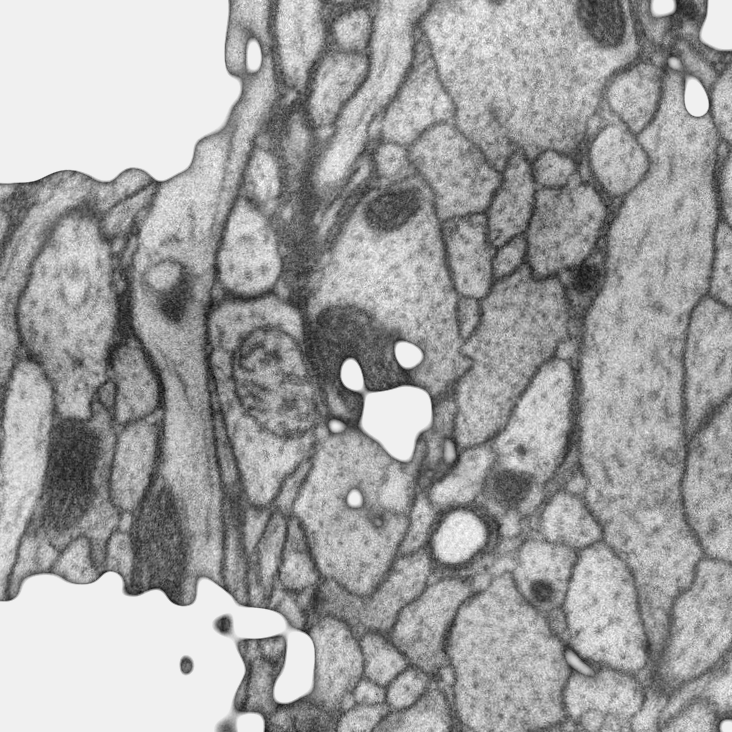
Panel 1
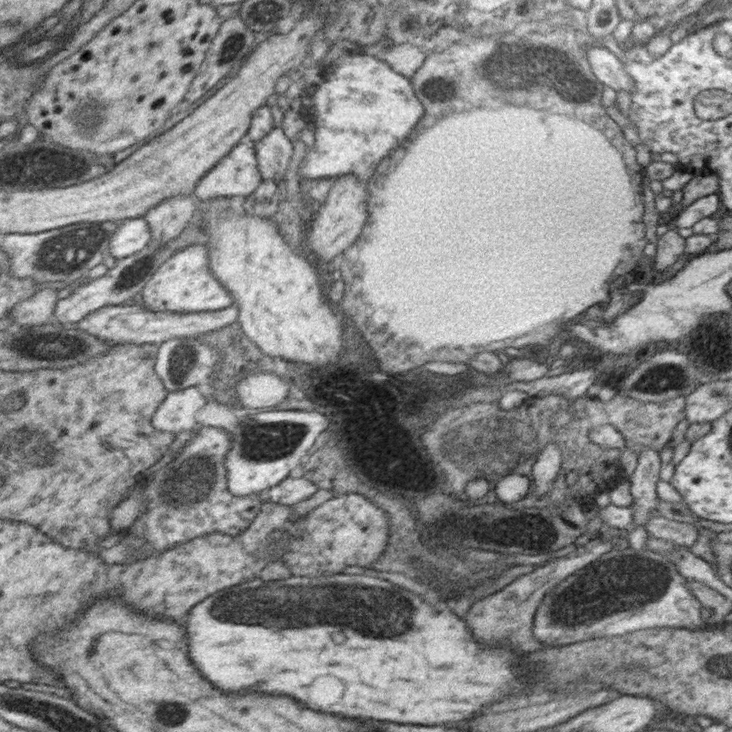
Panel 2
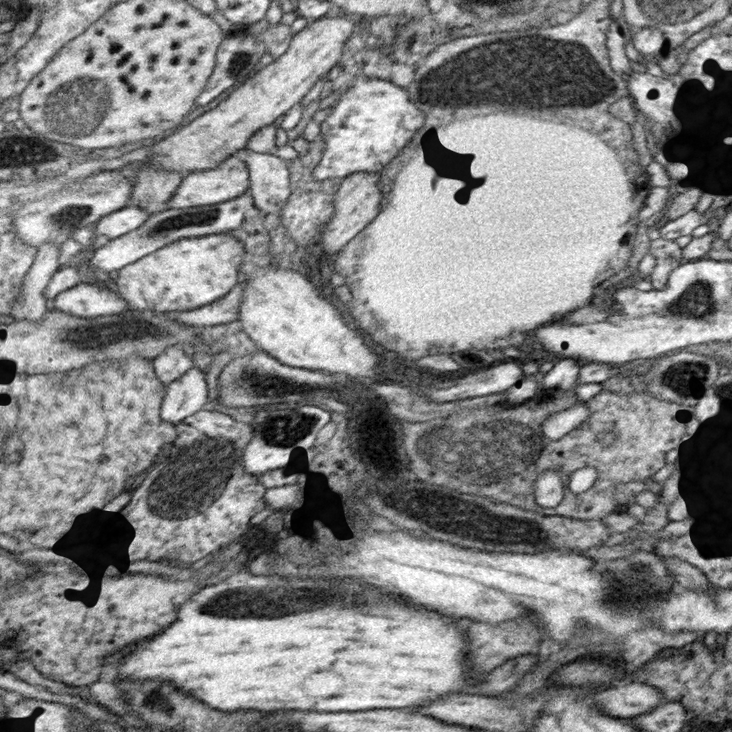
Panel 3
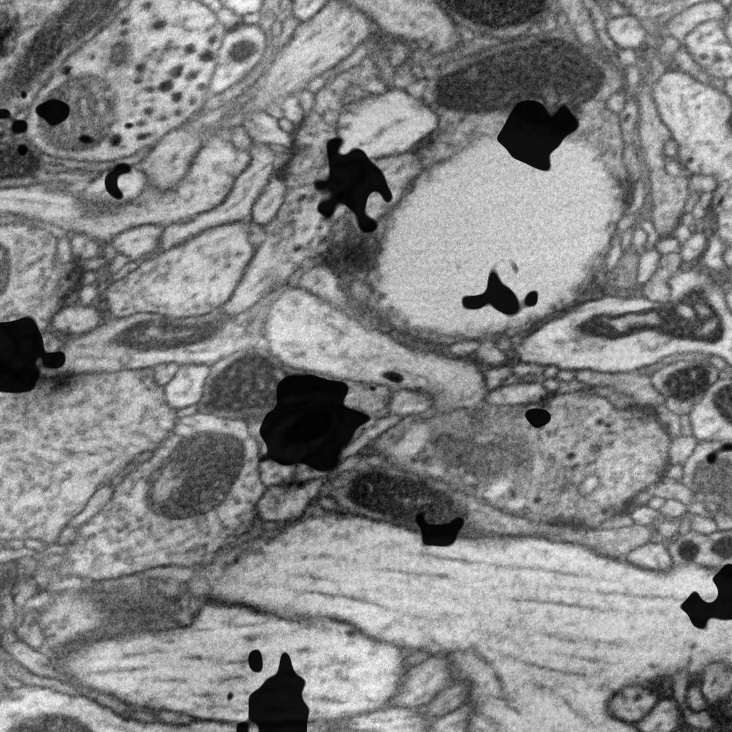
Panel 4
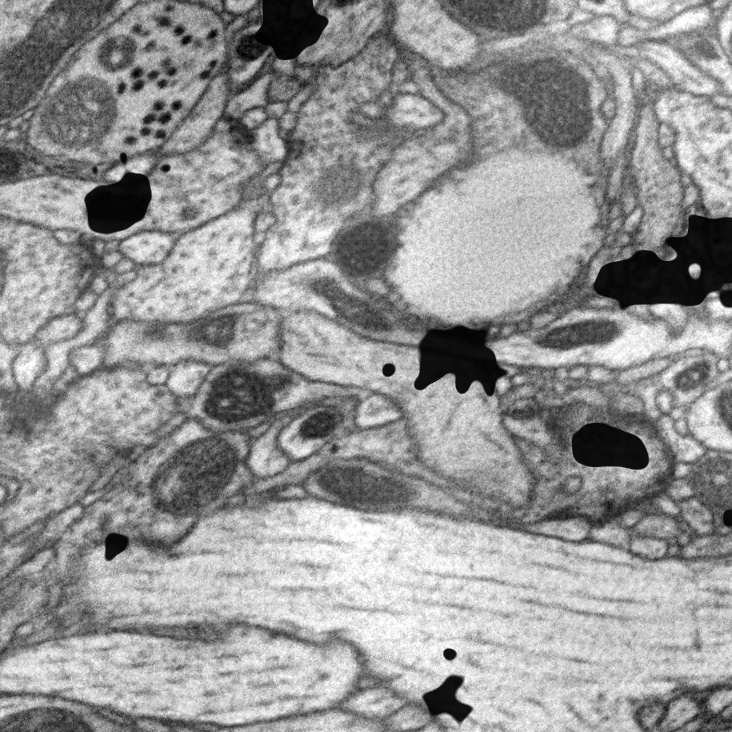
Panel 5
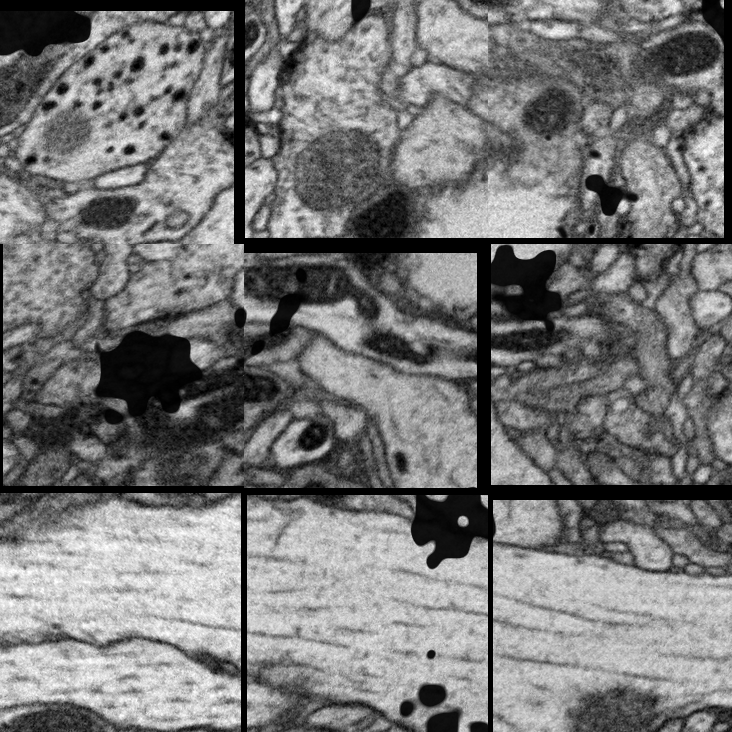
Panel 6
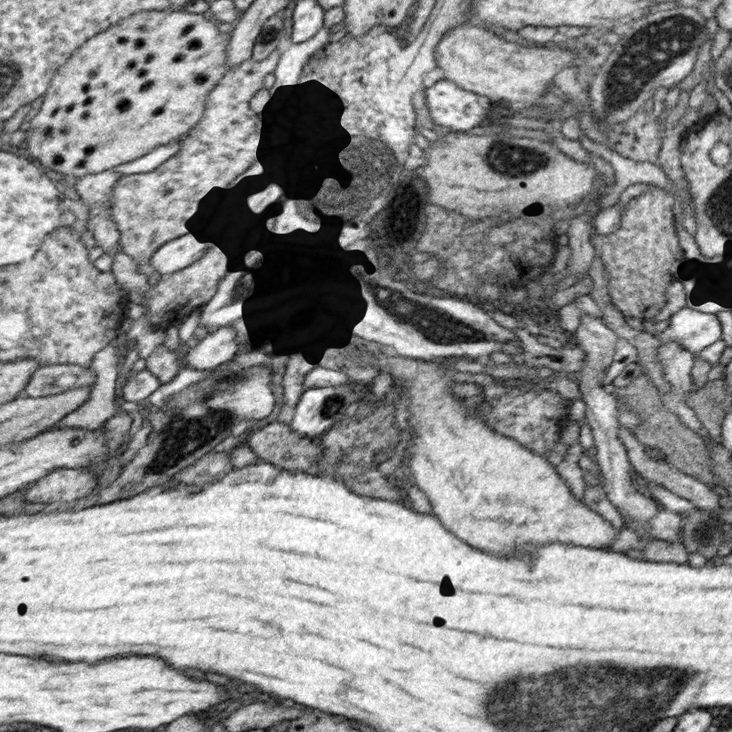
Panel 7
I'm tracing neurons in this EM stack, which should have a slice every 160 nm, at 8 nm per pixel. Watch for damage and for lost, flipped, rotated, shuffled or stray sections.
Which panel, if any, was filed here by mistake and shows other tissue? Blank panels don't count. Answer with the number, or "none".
1

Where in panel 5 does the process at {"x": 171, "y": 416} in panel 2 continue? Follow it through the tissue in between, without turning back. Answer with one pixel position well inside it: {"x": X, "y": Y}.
{"x": 187, "y": 377}

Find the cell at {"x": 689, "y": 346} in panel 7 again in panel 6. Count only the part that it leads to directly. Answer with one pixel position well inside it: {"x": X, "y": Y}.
{"x": 708, "y": 308}

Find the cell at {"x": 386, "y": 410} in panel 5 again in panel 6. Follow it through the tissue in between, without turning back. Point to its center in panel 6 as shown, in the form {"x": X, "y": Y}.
{"x": 350, "y": 424}

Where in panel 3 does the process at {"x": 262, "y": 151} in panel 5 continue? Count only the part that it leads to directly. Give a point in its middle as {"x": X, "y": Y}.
{"x": 175, "y": 224}

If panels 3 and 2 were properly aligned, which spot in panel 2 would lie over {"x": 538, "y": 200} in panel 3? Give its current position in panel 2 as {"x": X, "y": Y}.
{"x": 541, "y": 200}

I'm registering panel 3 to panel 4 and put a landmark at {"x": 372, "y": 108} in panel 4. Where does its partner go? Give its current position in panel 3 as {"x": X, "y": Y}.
{"x": 369, "y": 106}

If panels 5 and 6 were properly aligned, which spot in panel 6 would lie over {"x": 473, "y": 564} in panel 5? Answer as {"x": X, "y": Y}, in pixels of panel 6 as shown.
{"x": 472, "y": 574}

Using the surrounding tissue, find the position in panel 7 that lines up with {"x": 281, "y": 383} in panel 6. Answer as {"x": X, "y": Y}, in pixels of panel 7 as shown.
{"x": 292, "y": 363}

